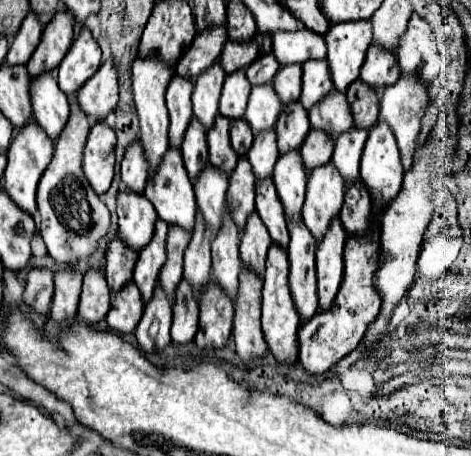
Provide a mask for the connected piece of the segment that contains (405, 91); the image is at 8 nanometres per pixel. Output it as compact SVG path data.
M400 77L394 85L386 87L380 95L380 111L378 111L378 119L382 123L386 123L398 143L398 151L400 151L400 161L404 171L410 169L412 165L412 155L414 155L414 143L420 131L420 119L424 115L424 109L428 105L428 93L426 89L422 89L422 85L418 85L418 81L414 81L414 77L410 77L410 81L406 81L404 77Z

